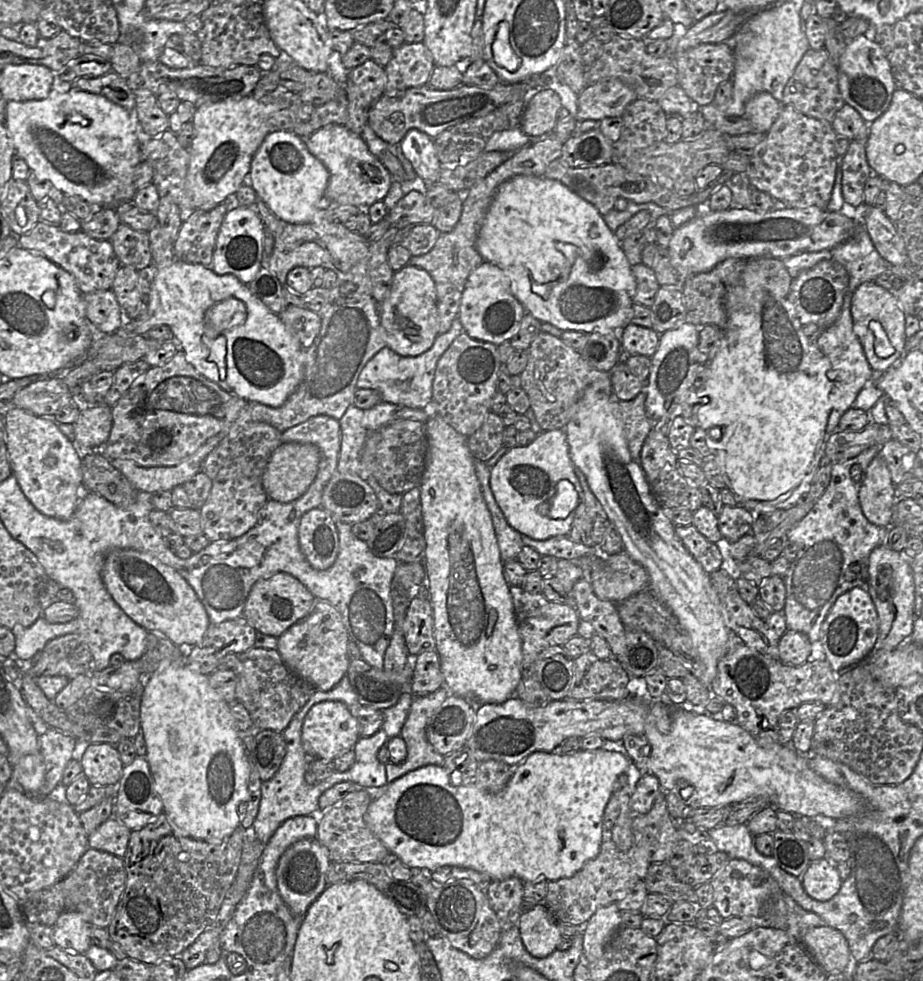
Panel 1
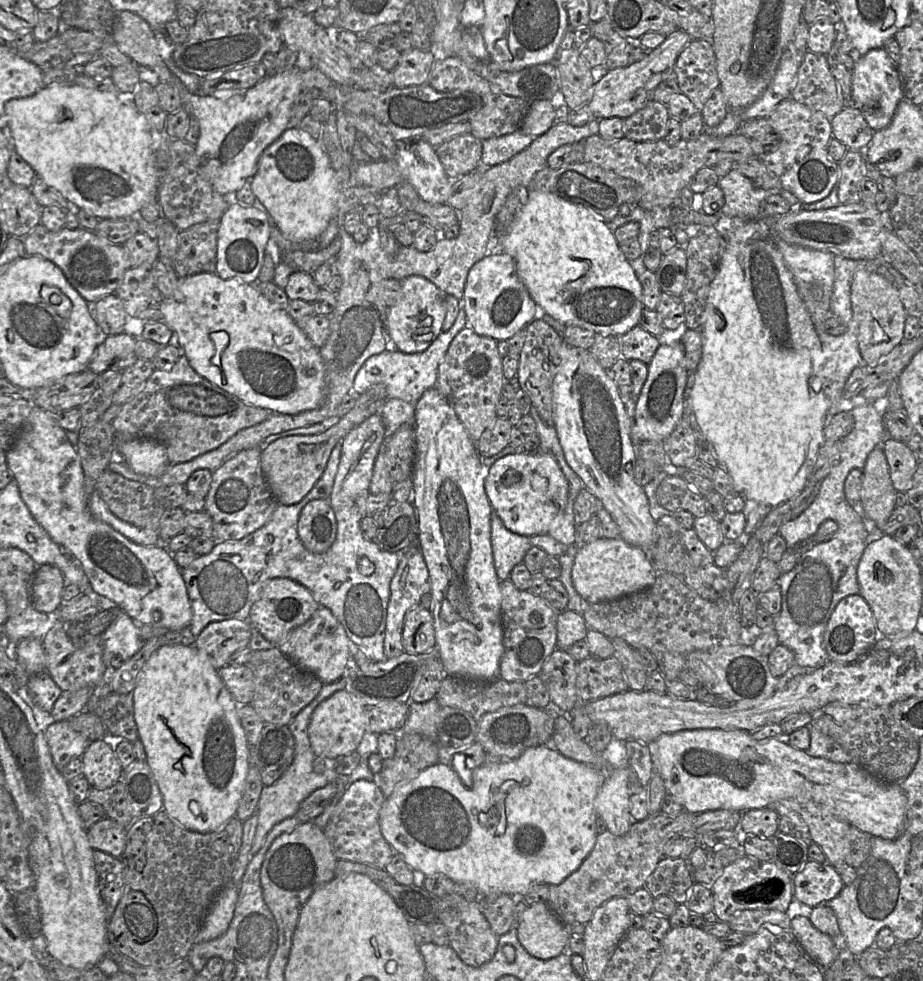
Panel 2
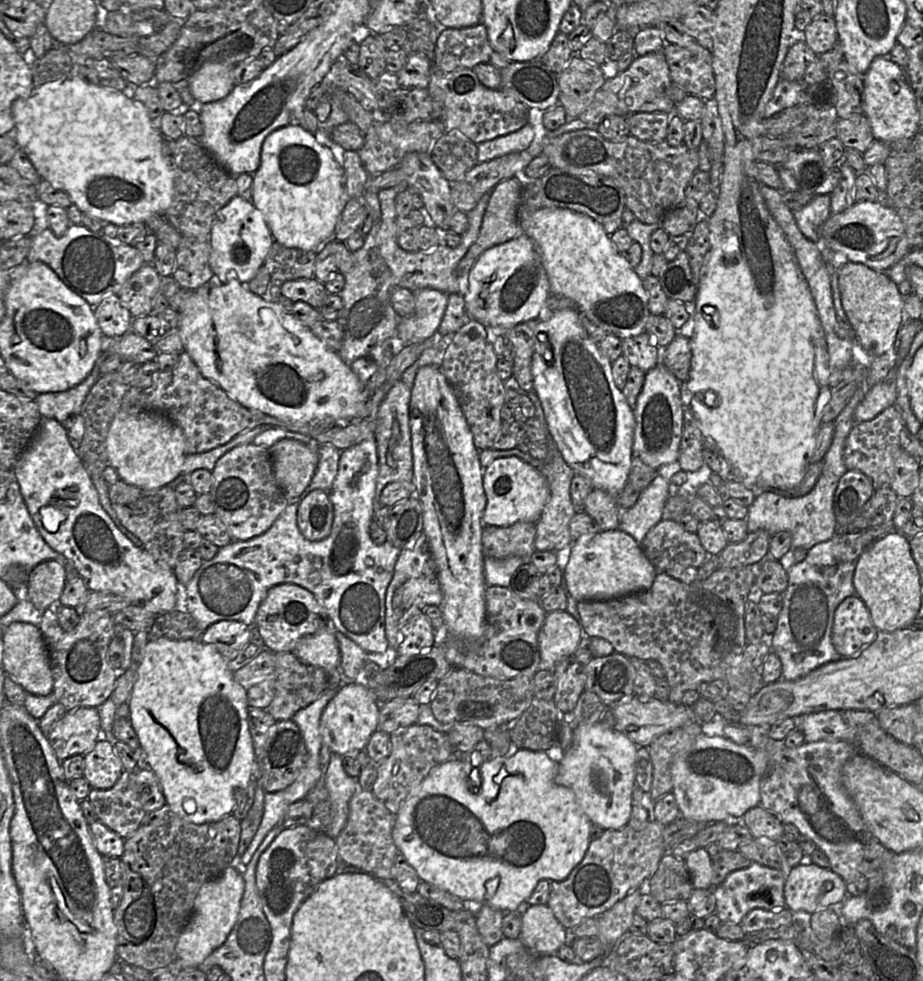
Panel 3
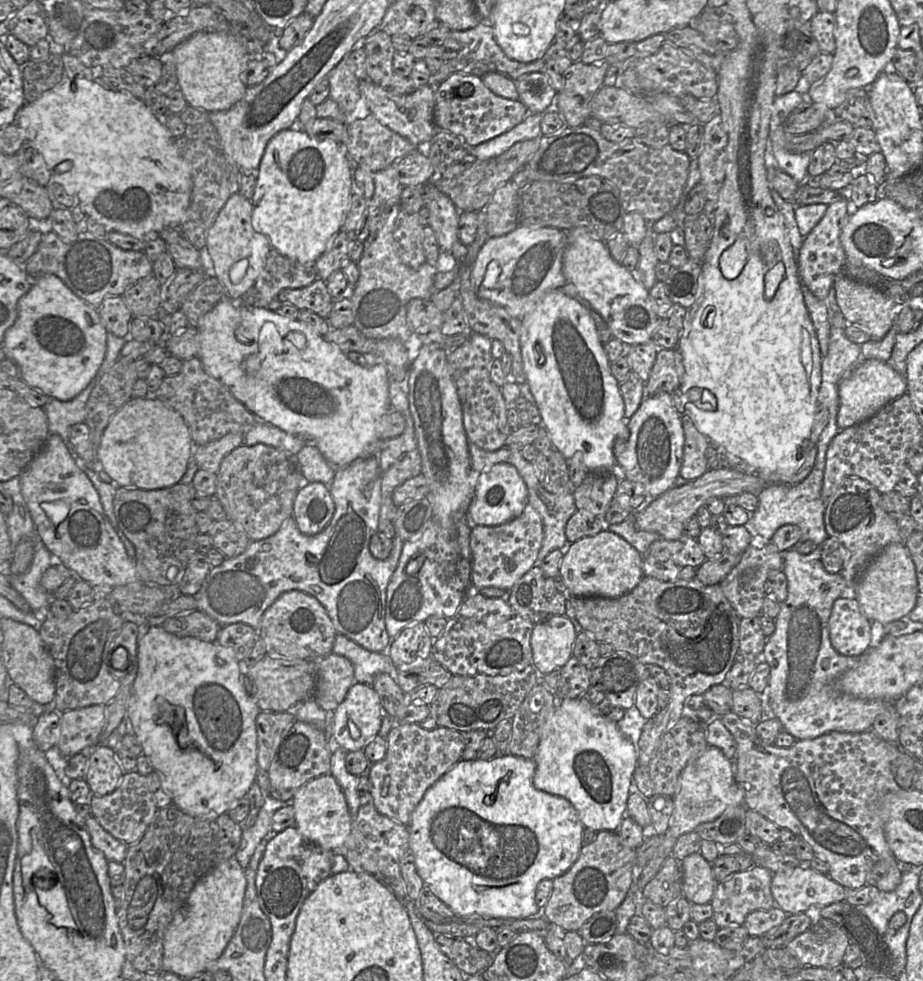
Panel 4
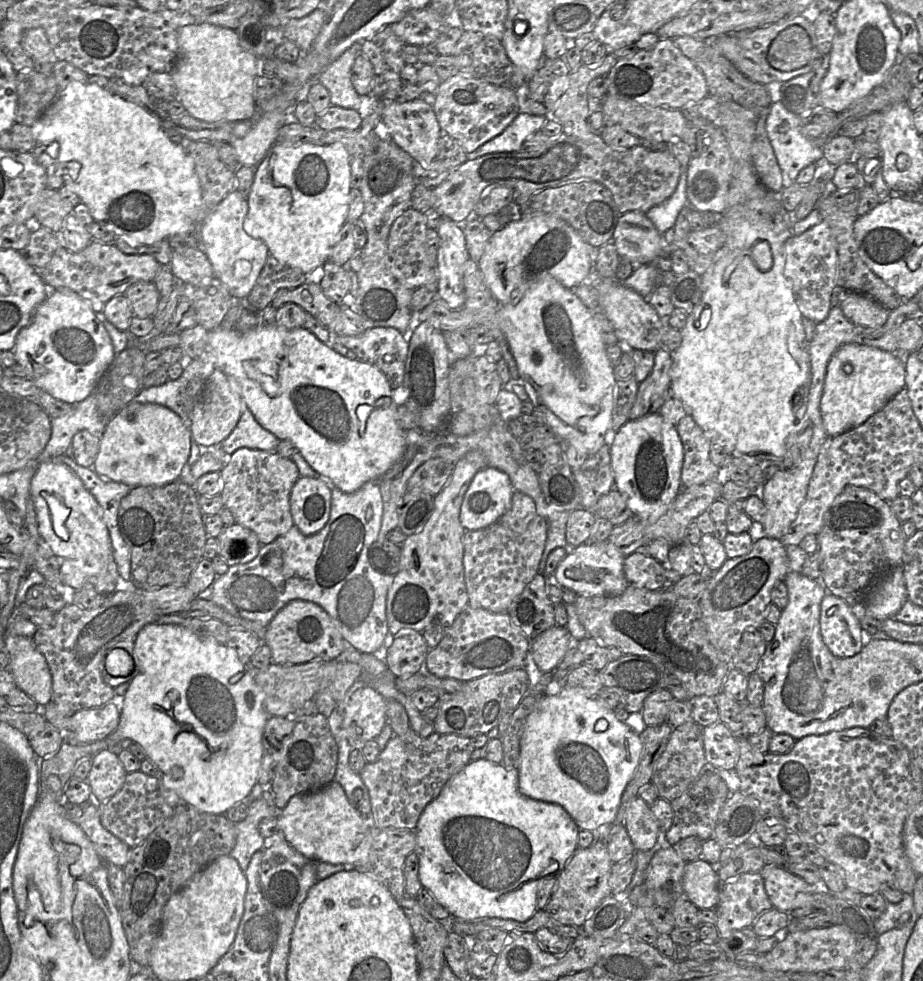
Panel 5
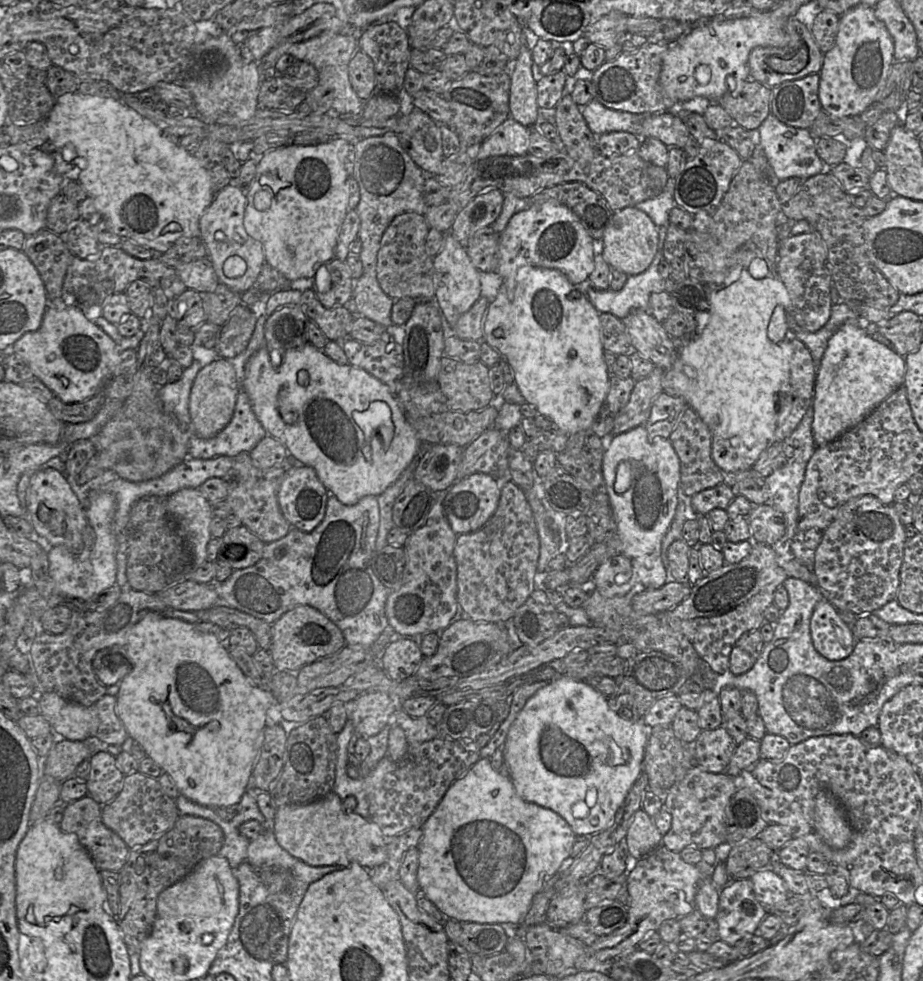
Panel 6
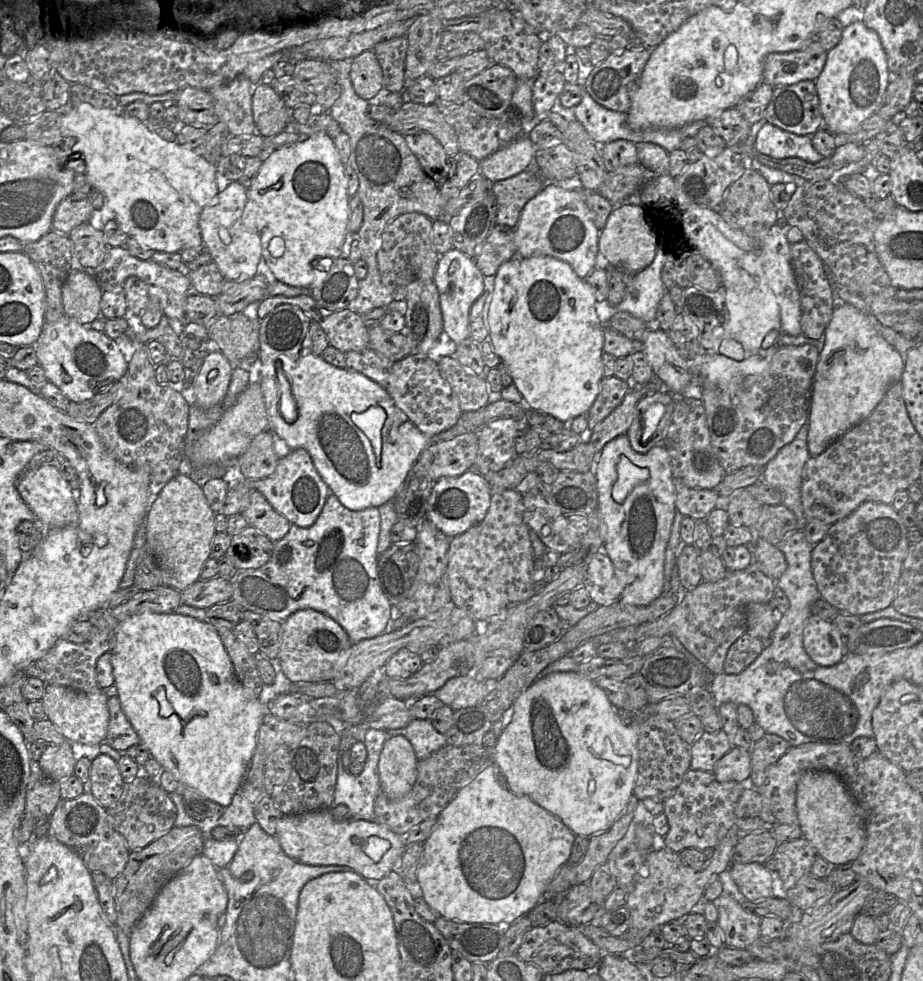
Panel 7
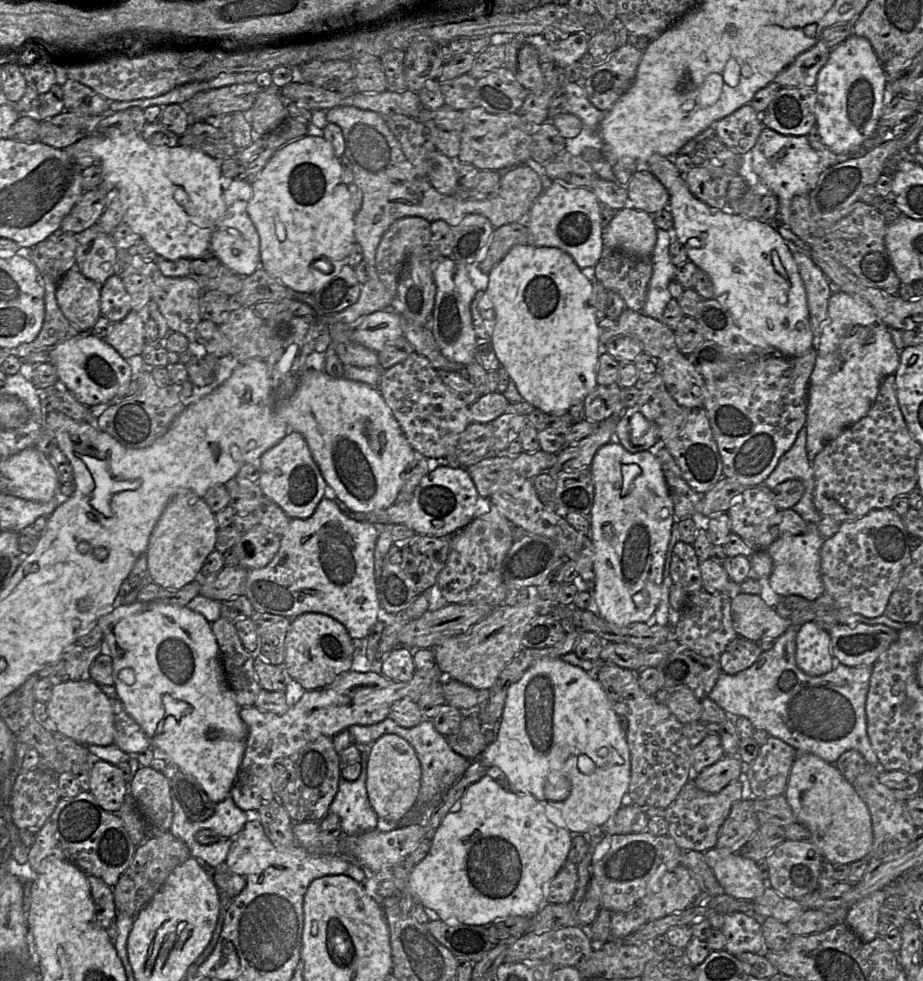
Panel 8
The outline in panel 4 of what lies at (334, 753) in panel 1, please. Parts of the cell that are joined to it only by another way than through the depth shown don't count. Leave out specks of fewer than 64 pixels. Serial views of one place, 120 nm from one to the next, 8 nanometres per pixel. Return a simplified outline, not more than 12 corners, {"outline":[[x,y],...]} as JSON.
{"outline":[[354,682],[329,714],[335,742],[363,751],[385,715],[370,685]]}

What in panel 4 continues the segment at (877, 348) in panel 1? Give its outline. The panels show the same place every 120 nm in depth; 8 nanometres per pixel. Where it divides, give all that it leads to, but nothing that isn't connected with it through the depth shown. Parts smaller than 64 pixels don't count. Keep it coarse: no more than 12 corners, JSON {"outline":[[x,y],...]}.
{"outline":[[843,272],[833,286],[845,321],[883,339],[899,312]]}

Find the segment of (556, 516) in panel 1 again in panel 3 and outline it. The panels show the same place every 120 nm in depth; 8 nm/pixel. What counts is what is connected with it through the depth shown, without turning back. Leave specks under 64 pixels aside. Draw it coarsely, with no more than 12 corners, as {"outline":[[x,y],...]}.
{"outline":[[516,456],[483,472],[484,525],[536,523],[546,478]]}

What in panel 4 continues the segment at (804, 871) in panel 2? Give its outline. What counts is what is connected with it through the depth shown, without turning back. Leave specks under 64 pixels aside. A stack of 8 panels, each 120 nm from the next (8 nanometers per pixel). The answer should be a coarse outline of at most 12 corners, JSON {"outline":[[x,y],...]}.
{"outline":[[809,864],[772,875],[788,915],[845,901],[847,889]]}

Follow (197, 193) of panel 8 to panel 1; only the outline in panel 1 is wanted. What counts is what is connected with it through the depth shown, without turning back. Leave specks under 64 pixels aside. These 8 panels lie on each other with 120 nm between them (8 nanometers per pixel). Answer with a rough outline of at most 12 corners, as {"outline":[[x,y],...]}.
{"outline":[[52,89],[7,101],[38,179],[96,208],[142,162],[130,112]]}

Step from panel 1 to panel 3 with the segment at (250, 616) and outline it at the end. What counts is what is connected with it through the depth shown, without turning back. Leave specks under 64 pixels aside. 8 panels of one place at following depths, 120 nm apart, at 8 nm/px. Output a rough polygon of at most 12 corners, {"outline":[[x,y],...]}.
{"outline":[[271,587],[255,625],[265,649],[292,652],[331,623],[314,595]]}

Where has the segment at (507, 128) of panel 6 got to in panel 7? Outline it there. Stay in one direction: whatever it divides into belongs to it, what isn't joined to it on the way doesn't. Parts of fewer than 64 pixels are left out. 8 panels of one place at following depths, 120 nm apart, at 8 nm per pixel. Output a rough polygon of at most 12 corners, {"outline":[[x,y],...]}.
{"outline":[[525,134],[480,161],[492,183],[525,171],[535,153]]}

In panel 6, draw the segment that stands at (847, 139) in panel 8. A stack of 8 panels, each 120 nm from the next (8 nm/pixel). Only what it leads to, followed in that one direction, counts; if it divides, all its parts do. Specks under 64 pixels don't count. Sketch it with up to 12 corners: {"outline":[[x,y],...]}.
{"outline":[[873,7],[840,16],[819,72],[822,110],[859,116],[894,62]]}

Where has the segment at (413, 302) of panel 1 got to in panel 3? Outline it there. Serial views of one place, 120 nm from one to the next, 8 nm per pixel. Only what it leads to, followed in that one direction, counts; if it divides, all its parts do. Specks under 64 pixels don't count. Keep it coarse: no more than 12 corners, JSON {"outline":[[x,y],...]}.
{"outline":[[413,293],[415,310],[400,317],[397,336],[406,345],[436,333],[448,294]]}

